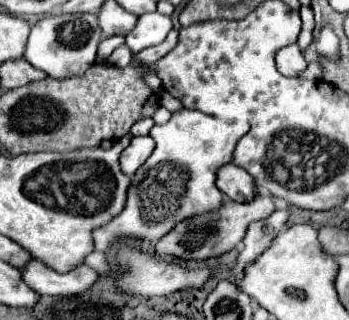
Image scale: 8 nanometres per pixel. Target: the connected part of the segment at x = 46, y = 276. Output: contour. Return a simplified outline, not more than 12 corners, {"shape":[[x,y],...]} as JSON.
{"shape":[[33,258],[21,276],[41,296],[89,290],[99,274],[85,264],[61,274]]}

